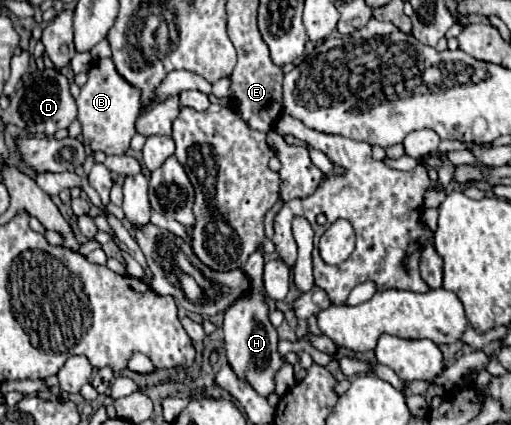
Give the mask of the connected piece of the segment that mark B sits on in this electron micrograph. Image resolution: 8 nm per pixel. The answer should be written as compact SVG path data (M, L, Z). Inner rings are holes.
M103 58L97 60L89 70L89 80L77 98L77 110L77 120L83 128L83 140L93 152L101 150L105 154L125 154L135 134L135 120L141 116L145 106L141 104L141 90L117 74L111 58Z

